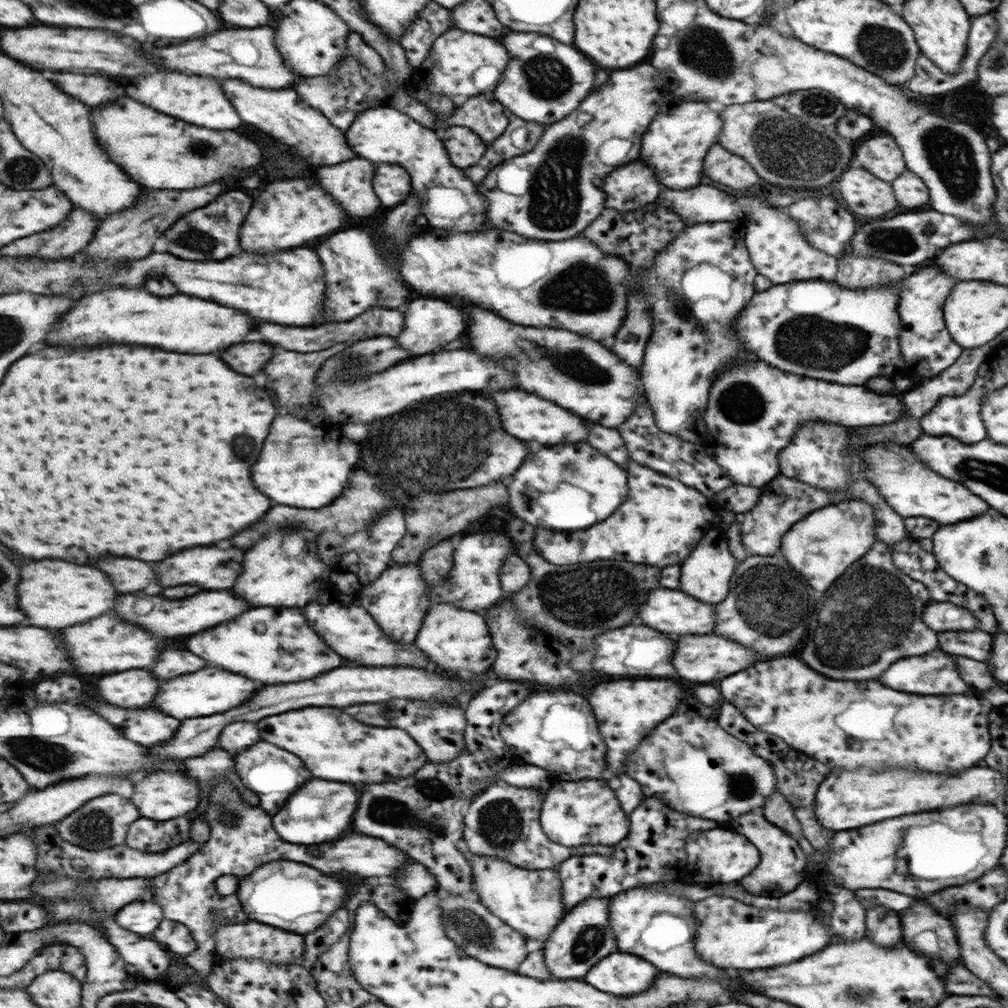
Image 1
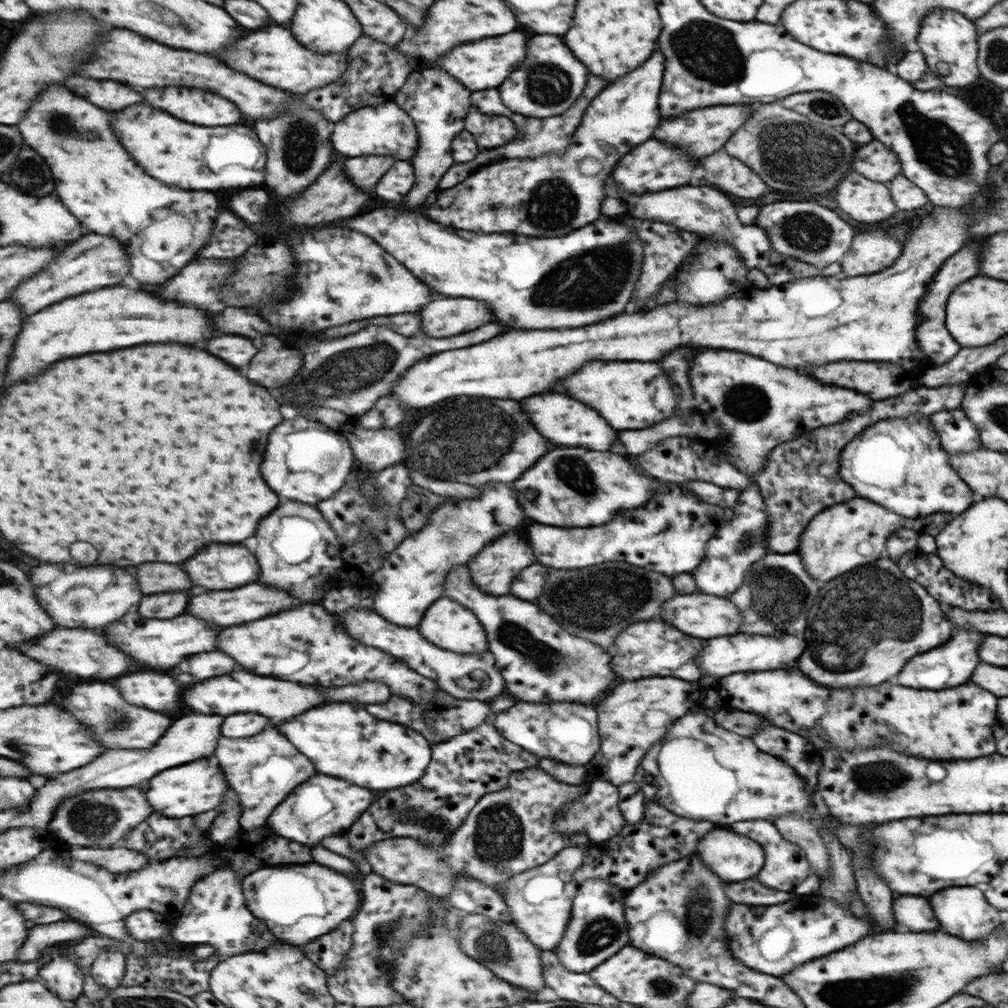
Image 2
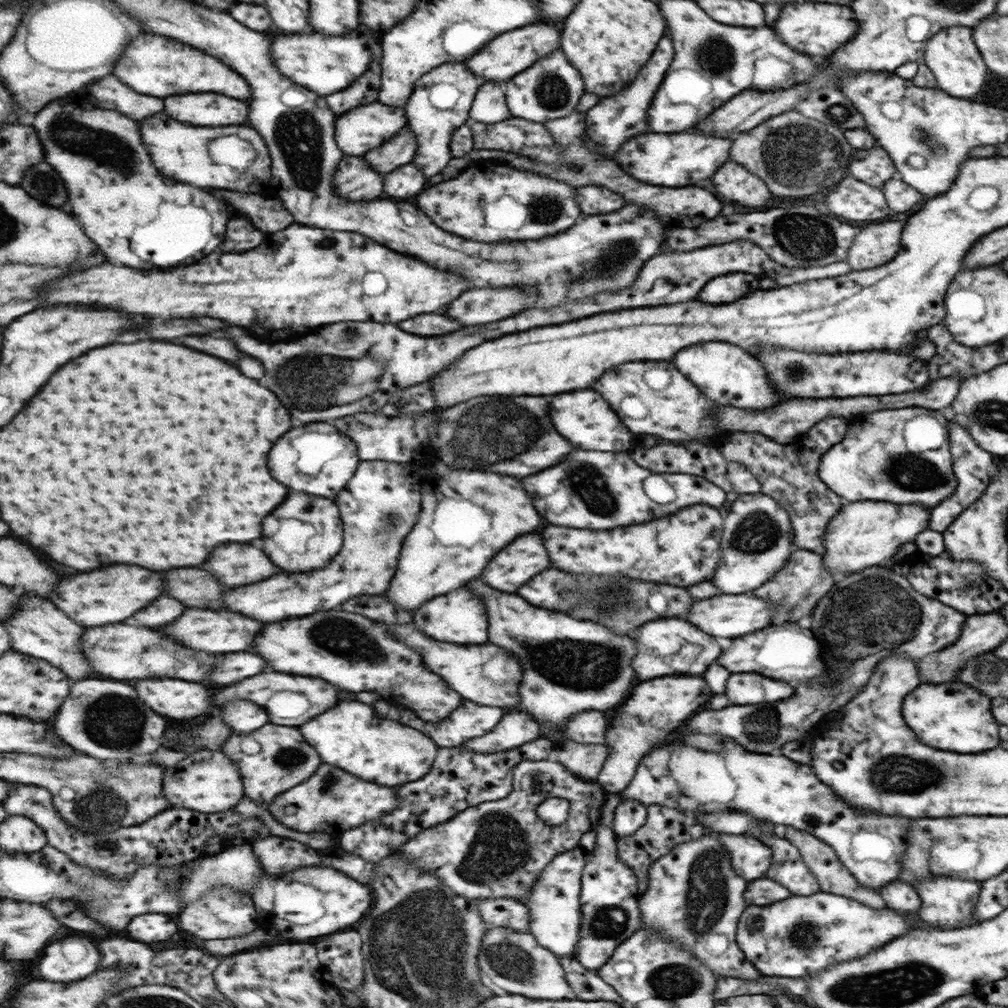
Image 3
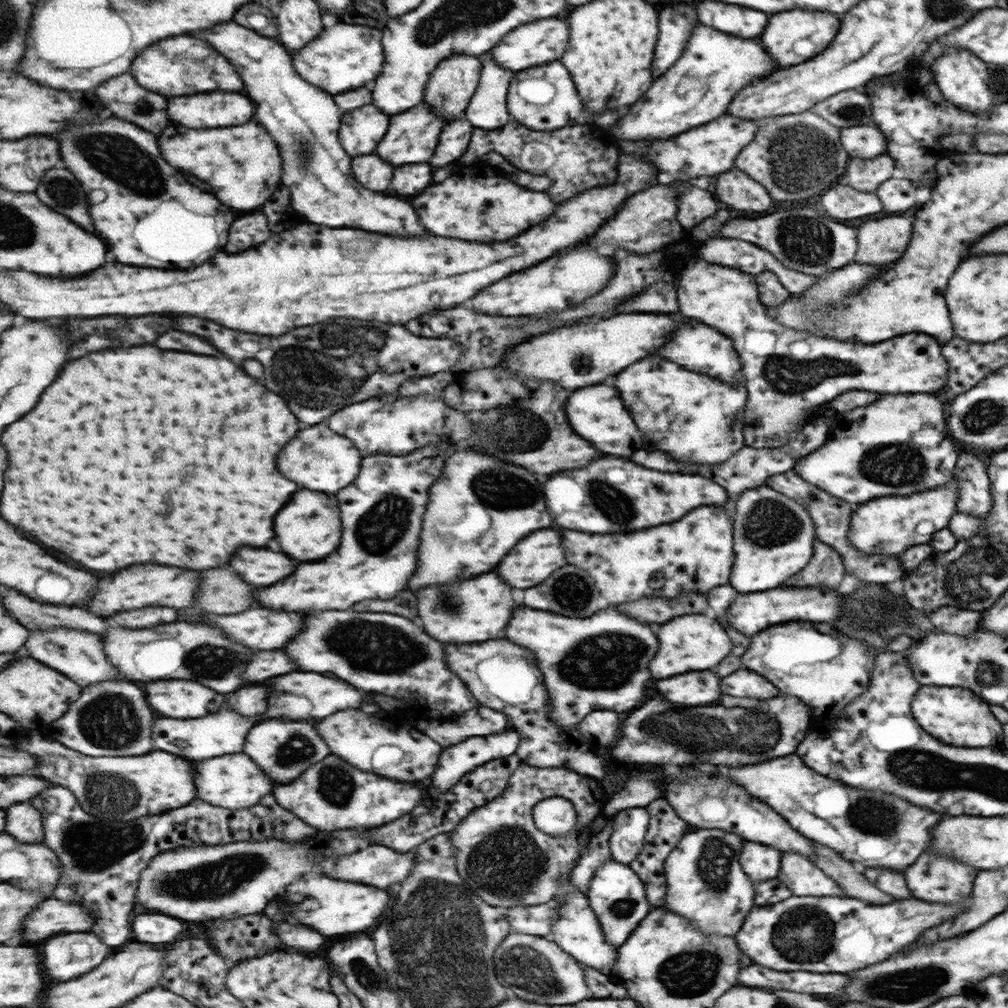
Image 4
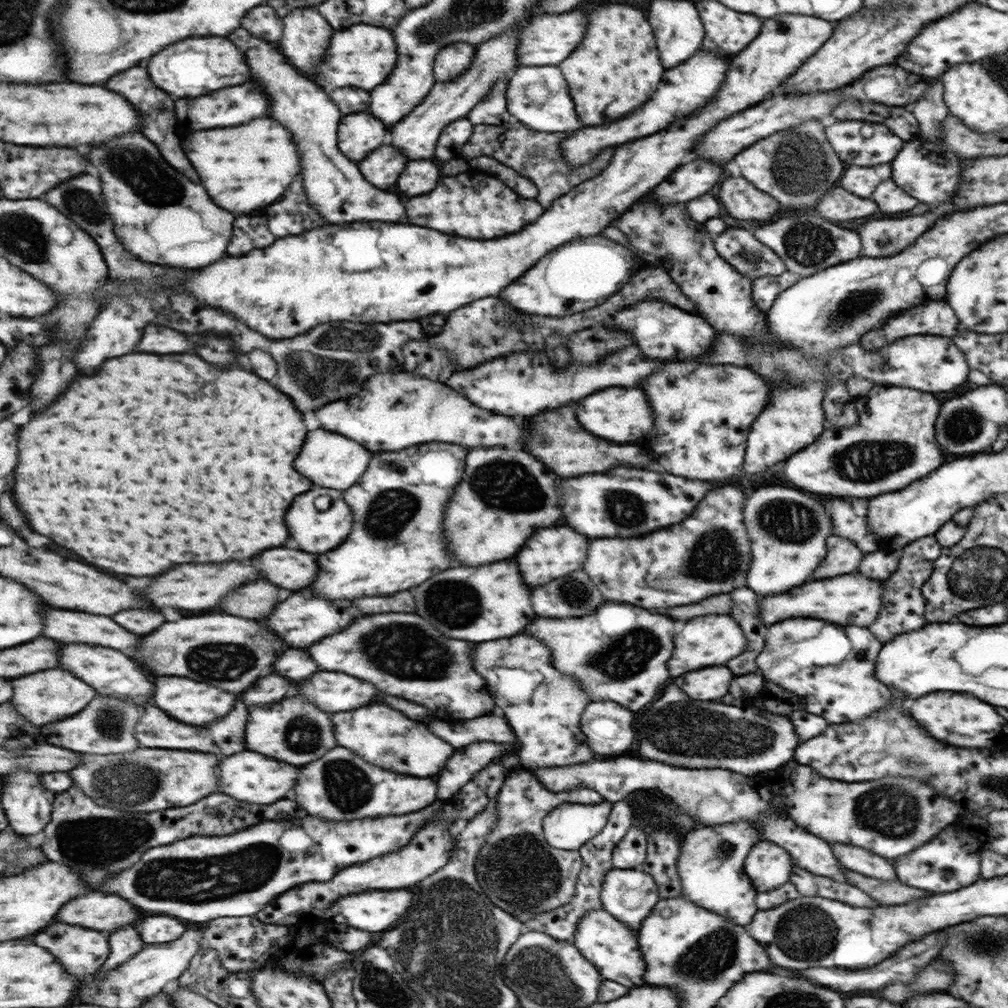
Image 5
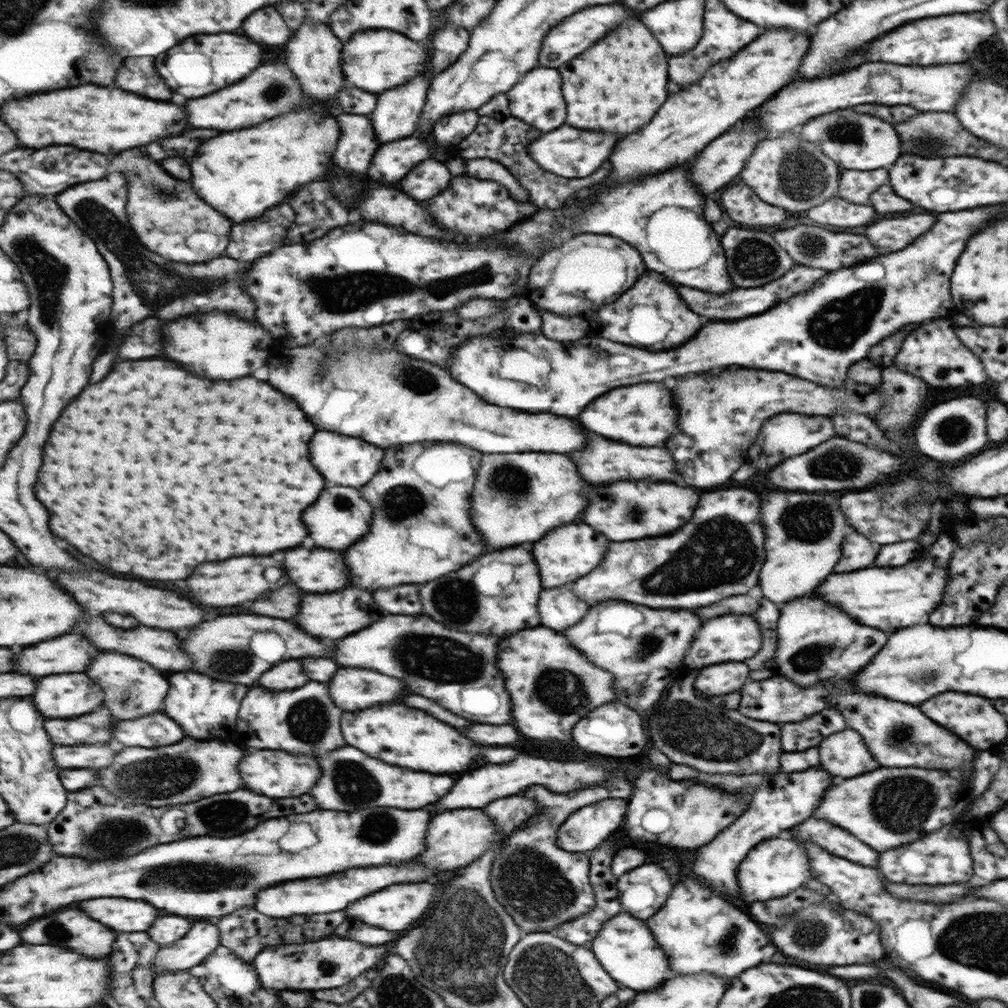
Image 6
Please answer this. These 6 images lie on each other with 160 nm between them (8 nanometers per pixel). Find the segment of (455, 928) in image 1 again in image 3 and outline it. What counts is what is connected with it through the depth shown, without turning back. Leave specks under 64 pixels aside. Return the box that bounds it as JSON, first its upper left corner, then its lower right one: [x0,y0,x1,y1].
[479,926,574,1000]

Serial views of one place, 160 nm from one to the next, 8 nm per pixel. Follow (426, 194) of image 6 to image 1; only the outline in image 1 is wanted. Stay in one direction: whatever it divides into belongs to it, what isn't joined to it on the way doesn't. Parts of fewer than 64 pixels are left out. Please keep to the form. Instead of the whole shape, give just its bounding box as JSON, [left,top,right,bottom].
[374,164,413,207]

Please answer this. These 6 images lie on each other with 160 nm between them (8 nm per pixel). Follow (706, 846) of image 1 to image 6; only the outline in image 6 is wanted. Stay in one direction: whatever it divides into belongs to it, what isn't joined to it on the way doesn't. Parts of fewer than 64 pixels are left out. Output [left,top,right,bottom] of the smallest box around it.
[735,835,812,902]

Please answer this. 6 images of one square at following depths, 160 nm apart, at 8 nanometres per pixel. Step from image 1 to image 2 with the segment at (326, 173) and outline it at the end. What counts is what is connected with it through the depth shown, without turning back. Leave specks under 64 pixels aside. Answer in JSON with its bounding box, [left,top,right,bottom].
[347,155,396,190]

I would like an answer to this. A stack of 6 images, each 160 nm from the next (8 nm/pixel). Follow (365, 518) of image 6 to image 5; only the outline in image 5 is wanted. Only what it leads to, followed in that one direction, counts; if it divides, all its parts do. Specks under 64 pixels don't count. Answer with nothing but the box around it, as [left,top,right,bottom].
[287,488,354,554]

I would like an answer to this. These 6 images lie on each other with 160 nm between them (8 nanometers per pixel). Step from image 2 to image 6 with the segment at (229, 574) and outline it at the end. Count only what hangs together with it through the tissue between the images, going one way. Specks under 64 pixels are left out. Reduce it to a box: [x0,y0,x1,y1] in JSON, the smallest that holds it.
[287,548,349,594]

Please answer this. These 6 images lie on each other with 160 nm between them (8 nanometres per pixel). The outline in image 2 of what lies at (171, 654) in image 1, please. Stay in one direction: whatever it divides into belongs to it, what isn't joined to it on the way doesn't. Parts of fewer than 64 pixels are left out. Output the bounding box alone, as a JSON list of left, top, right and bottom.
[169,652,241,684]

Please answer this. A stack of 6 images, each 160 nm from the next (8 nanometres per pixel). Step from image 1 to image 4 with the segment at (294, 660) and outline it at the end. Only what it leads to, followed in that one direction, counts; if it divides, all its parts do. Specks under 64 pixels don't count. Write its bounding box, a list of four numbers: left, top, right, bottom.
[287,609,480,718]

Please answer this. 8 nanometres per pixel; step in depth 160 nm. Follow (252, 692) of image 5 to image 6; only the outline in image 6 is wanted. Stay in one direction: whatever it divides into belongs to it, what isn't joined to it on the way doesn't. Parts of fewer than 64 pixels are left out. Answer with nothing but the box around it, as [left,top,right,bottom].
[261,660,309,692]

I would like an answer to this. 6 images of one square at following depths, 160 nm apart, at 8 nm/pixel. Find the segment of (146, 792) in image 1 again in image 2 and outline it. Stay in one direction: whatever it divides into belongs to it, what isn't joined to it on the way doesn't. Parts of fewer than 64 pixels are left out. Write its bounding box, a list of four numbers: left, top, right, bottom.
[145,758,230,819]

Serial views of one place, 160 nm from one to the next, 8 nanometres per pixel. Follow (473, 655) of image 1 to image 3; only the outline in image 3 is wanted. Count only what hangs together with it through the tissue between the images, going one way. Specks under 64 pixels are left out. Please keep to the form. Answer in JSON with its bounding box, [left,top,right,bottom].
[414,587,490,645]

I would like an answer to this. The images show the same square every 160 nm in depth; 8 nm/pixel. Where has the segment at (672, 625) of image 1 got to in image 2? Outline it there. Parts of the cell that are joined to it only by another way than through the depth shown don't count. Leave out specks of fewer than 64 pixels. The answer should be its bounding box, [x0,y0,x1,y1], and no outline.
[657,593,742,638]

